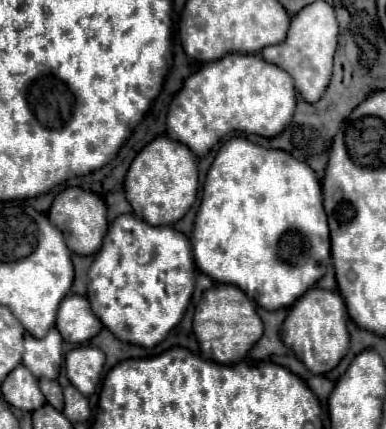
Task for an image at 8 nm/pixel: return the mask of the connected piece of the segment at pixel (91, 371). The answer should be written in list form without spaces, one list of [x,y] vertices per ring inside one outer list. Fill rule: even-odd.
[[[93,346],[75,348],[65,356],[67,378],[85,396],[91,396],[95,392],[103,364],[105,364],[105,354]]]

